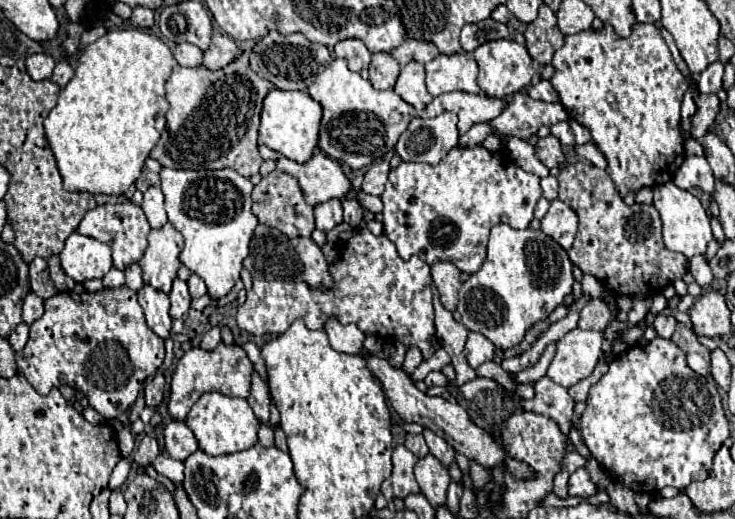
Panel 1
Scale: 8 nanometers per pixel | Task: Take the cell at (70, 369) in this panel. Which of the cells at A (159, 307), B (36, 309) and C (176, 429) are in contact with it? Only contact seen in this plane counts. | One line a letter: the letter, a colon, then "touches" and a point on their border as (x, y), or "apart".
A: touches (145, 319)
B: touches (41, 316)
C: apart

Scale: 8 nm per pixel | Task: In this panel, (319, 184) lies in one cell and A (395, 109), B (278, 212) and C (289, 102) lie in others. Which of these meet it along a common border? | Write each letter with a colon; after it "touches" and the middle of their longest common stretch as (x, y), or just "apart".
A: touches (330, 157)
B: touches (297, 183)
C: touches (298, 161)

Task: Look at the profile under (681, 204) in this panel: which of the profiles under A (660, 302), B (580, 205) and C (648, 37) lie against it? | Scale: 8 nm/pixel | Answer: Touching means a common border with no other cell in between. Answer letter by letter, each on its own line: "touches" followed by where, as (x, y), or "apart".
A: apart
B: touches (662, 237)
C: touches (662, 183)

